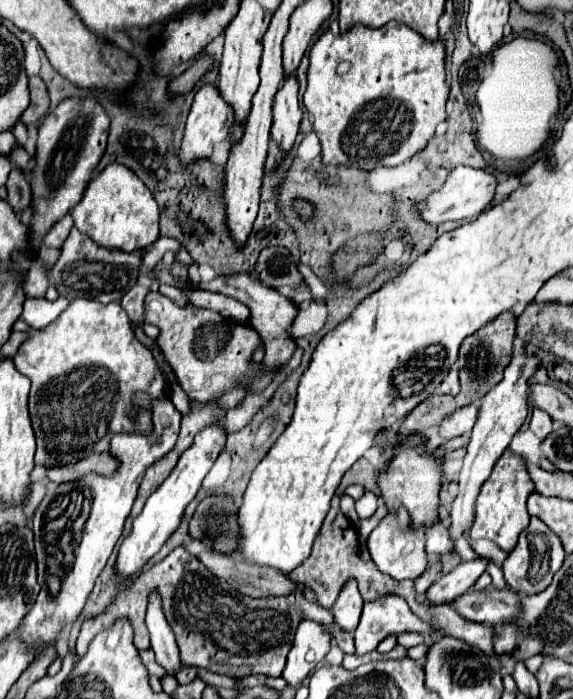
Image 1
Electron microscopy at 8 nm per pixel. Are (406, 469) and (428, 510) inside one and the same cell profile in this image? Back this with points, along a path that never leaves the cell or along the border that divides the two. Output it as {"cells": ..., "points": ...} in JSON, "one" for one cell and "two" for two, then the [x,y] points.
{"cells":"one","points":[[425,487]]}

